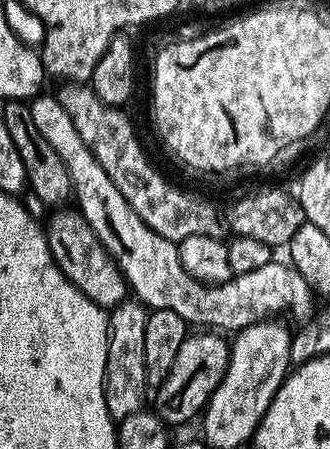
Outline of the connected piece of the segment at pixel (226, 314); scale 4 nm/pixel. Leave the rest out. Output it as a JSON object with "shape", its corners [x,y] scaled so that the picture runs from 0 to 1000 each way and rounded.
{"shape":[[[133,214],[94,218],[91,256],[139,318],[176,336],[176,354],[188,354],[212,390],[236,472],[273,497],[285,523],[364,597],[391,646],[427,679],[452,690],[527,693],[552,702],[573,726],[627,728],[642,737],[724,737],[809,717],[821,697],[876,697],[909,719],[948,704],[945,641],[882,588],[848,584],[848,577],[806,586],[806,595],[779,595],[773,604],[745,604],[745,612],[709,612],[670,635],[621,635],[588,621],[576,604],[552,595],[536,539],[491,532],[491,523],[455,514],[455,506],[418,488],[406,461],[382,452],[370,425],[345,416],[345,399],[333,399],[309,363],[285,354],[285,336],[248,318],[248,301],[236,301],[236,283],[224,283],[224,265],[212,265],[200,238],[188,238],[179,214]]]}

